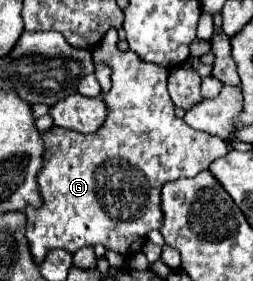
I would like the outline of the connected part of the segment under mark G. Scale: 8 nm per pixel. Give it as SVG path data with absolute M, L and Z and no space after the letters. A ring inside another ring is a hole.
M108 30L104 40L92 50L94 62L102 62L112 70L112 88L104 94L108 104L106 122L94 134L70 132L60 126L52 126L46 132L40 132L46 146L42 170L38 172L38 190L42 194L42 206L26 208L28 224L26 238L30 242L30 252L36 264L44 262L46 254L54 248L62 248L70 254L82 246L102 244L106 250L114 250L124 258L130 258L142 250L146 234L150 230L162 228L162 206L160 190L166 182L178 178L190 178L210 166L216 158L226 156L228 142L214 134L194 130L186 126L182 118L174 114L174 102L168 96L166 80L168 70L154 66L152 62L142 62L132 50L118 50L118 32Z

